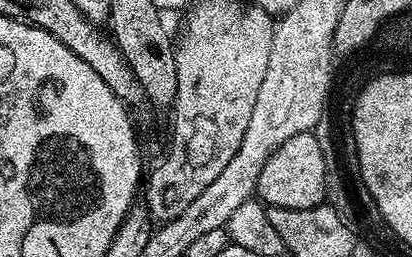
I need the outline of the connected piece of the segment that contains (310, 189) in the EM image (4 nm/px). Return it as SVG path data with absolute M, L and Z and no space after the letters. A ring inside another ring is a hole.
M313 132L299 133L294 139L286 139L274 155L266 161L266 167L262 167L262 175L258 175L258 187L256 193L259 200L268 207L290 207L291 209L309 209L315 205L325 204L324 192L326 191L326 164L322 157L322 150L318 147L318 141Z

